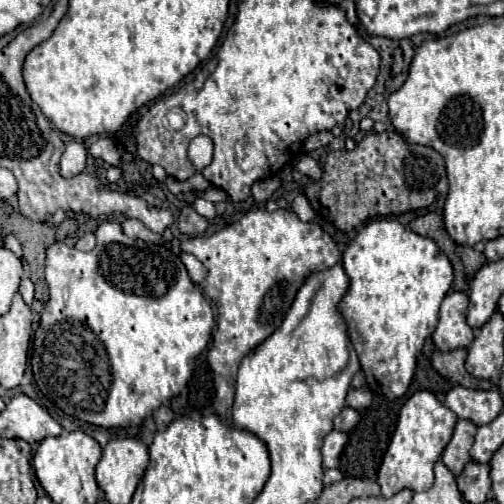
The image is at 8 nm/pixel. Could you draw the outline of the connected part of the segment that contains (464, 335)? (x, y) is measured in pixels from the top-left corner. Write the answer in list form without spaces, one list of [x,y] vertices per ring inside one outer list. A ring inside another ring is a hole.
[[[449,291],[439,309],[439,325],[435,327],[431,339],[439,351],[453,351],[459,347],[469,347],[475,333],[467,325],[467,295],[459,291]]]

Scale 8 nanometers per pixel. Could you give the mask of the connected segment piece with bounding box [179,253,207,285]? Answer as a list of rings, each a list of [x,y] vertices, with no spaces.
[[[181,253],[179,259],[183,261],[183,265],[187,267],[189,271],[189,277],[199,285],[199,281],[203,281],[203,277],[207,275],[207,269],[203,267],[203,263],[195,257],[195,255],[189,255],[189,253]]]

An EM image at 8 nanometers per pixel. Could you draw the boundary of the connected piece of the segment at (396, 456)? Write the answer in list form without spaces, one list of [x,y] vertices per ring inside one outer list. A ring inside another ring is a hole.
[[[429,391],[413,393],[399,411],[399,423],[395,435],[389,443],[389,449],[383,457],[383,463],[377,473],[377,485],[381,487],[383,497],[393,497],[401,489],[427,491],[433,485],[433,465],[441,459],[445,445],[449,443],[457,417],[447,409],[437,397]]]

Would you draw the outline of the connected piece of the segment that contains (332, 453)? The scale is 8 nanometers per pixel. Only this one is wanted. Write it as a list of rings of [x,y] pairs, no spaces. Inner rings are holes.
[[[333,429],[325,437],[325,443],[323,443],[323,467],[325,469],[339,465],[339,455],[341,455],[345,443],[347,443],[347,433],[343,433],[343,431]]]

